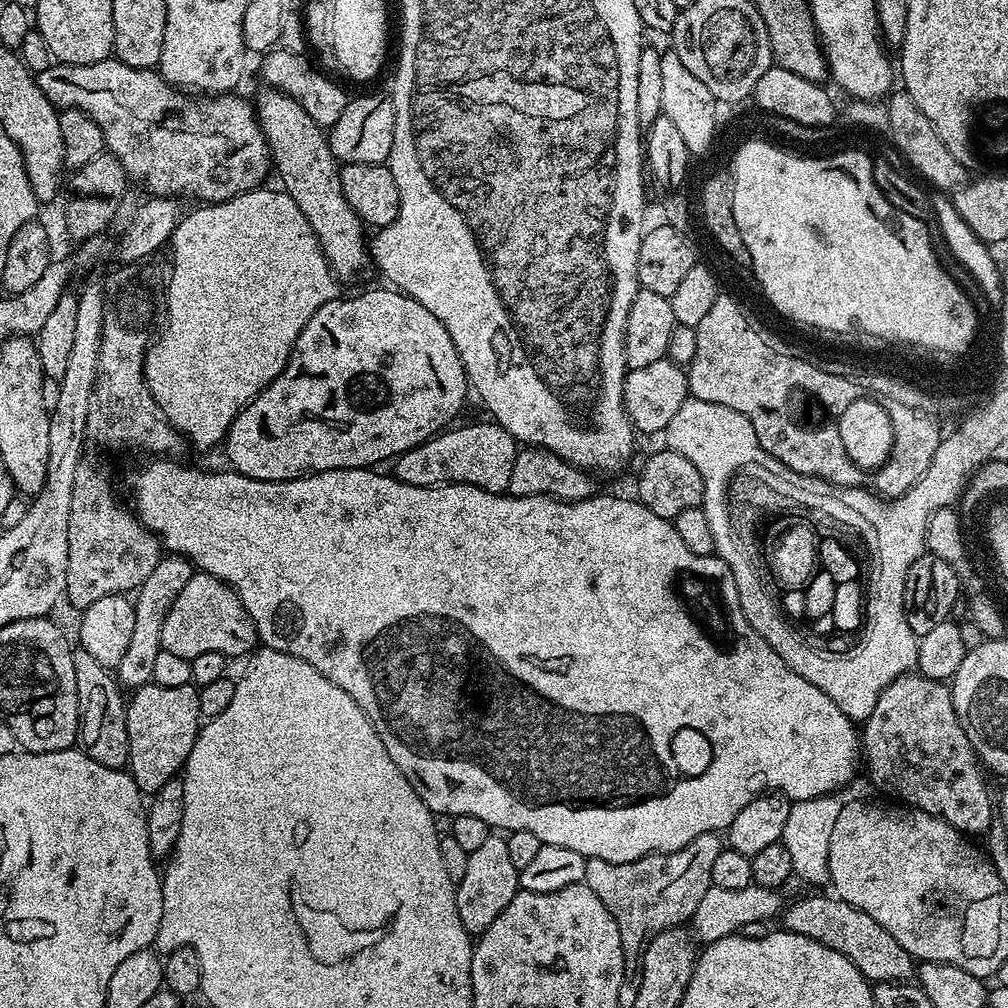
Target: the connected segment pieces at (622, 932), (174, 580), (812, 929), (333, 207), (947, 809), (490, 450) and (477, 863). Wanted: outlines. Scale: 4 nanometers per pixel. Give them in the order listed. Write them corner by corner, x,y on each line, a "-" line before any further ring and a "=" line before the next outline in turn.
707,832
706,834
698,834
698,838
694,838
694,842
690,842
686,846
682,846
678,850
673,852
652,852
648,856
638,858
634,862
606,862
602,858
594,858
593,856
586,859
586,874
583,878
583,883
590,886
590,890
594,890
594,894
598,894
598,898
602,898
602,906
606,906
606,910
610,910
610,914
614,918
614,922
618,922
618,934
622,938
622,950
624,951
625,961
636,962
644,955
644,949
649,943
651,937
658,935
660,932
664,932
667,928
679,928
687,925
691,921
694,910
698,910
698,902
702,902
702,898
706,895
706,890
710,890
712,887
712,879
710,878
710,870
714,870
714,861
718,858
720,849
722,847
722,840
717,833
=
175,554
165,555
158,562
158,566
150,570
150,578
146,578
146,582
142,582
142,586
135,593
136,617
134,618
134,631
130,637
130,646
126,654
122,654
122,662
114,669
119,683
125,689
135,690
151,681
154,658
158,658
162,650
160,646
162,622
166,622
166,614
170,612
170,606
174,606
174,598
182,594
182,589
186,587
186,582
190,582
193,571
194,566
186,557
=
835,894
829,896
804,896
782,912
783,931
802,934
802,938
814,938
814,942
822,942
822,946
830,946
830,950
838,950
842,958
850,958
854,966
869,982
908,982
913,979
918,964
910,953
898,942
894,942
894,934
890,934
870,914
860,908
850,906
850,902
841,900
=
264,90
260,97
255,97
254,107
256,119
260,121
260,129
263,130
264,137
268,140
268,150
275,175
277,172
281,182
284,183
281,184
283,191
287,192
290,198
294,198
294,202
298,202
298,210
306,214
306,222
310,222
320,243
320,249
332,267
333,276
341,281
354,279
364,267
369,267
370,244
366,236
364,240
365,225
351,208
350,202
343,196
338,160
330,147
329,137
328,140
324,137
327,136
325,129
316,124
314,118
310,118
310,114
306,114
306,110
302,110
302,106
298,106
298,102
284,92
=
919,674
899,676
874,702
868,719
862,724
862,764
868,767
868,776
876,788
881,788
888,796
897,796
901,805
917,808
931,816
950,822
965,834
987,833
994,819
994,796
988,793
986,769
980,763
962,722
954,710
952,690
947,683
928,680
=
487,423
464,424
461,428
449,427
433,435
431,440
418,442
413,448
403,449
394,460
396,479
410,486
423,488
435,484
469,484
487,492
507,493
510,473
514,471
518,442
502,425
=
490,834
485,844
468,854
466,875
456,884
458,914
470,934
479,934
510,906
510,898
521,891
520,873
516,871
510,853
506,851
506,839
500,834

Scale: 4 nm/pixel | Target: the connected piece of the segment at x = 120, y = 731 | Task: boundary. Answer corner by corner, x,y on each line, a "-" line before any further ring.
79,646
72,648
72,661
74,662
74,682
78,686
78,698
80,699
80,731
78,733
80,751
85,752
90,758
94,758
94,762
98,762
102,766
127,769
130,758
130,734
126,730
128,710
125,697
120,697
122,688
117,677
109,668
102,666
102,662
97,662

